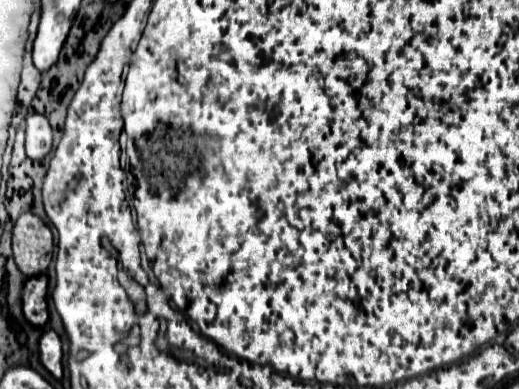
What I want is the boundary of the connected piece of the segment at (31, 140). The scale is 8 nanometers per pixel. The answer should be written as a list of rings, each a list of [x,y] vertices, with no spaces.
[[[30,115],[26,121],[26,155],[32,161],[44,159],[52,149],[52,127],[44,115]]]

